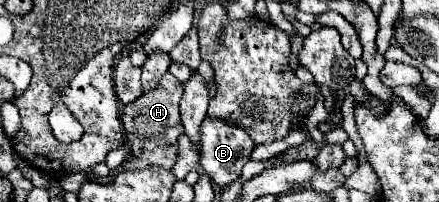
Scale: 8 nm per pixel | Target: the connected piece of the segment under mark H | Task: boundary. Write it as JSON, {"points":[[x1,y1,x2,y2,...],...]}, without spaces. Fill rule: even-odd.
{"points":[[165,74,157,88,143,92,135,102,125,104,121,110,121,122,125,130,125,142,129,142,133,160,123,168,145,168,145,166,163,166,173,168,177,160,177,138,183,134,181,118,179,118,179,100,183,94,183,84,173,78,173,74]]}

